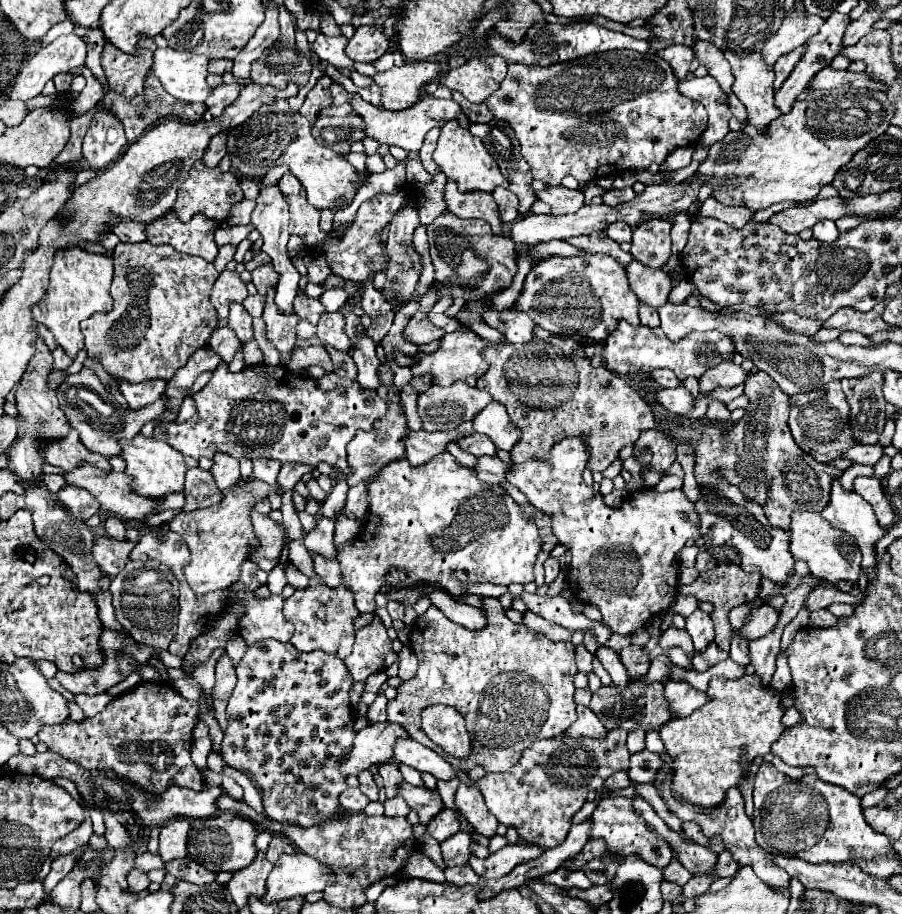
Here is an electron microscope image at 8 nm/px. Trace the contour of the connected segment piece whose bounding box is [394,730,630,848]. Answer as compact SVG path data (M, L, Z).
M610 730L604 738L576 738L576 740L572 740L572 738L556 736L552 740L538 740L536 744L532 744L522 754L520 762L512 766L510 772L486 774L480 780L472 780L466 770L450 766L434 750L420 746L412 738L398 740L396 746L394 746L394 762L398 762L398 764L408 764L408 766L412 766L420 772L432 774L438 780L448 782L452 778L458 778L466 786L478 786L478 790L482 792L482 796L486 800L488 810L498 818L498 822L504 824L504 826L516 828L516 832L522 840L526 840L528 844L540 846L540 848L554 848L554 846L564 842L564 838L568 836L570 826L572 826L572 816L582 808L582 804L586 802L588 792L590 790L602 790L608 776L612 776L618 770L628 770L628 758L630 758L630 754L628 754L628 748L626 748L626 732L620 732L620 730Z

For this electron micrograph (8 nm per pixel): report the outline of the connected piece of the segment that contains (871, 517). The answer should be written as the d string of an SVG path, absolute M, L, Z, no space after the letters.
M834 480L834 484L832 484L832 500L828 502L828 508L824 508L824 512L820 512L820 516L826 522L830 522L834 528L840 528L840 530L844 530L844 532L848 532L850 536L856 538L856 544L858 544L858 548L860 548L860 552L864 556L862 558L862 568L866 572L866 580L872 582L876 578L876 564L878 564L876 562L876 544L886 534L886 530L880 528L880 524L876 520L876 514L872 512L872 506L868 502L864 502L862 496L858 496L856 492L842 490L840 482Z

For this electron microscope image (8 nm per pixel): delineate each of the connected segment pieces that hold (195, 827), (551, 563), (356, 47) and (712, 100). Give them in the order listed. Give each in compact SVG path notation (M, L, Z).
M232 814L232 818L220 816L208 820L192 820L192 832L188 836L188 852L192 860L204 864L212 872L238 872L250 866L252 860L256 858L258 852L254 846L256 834L258 828L238 814Z
M550 556L550 558L544 562L544 570L546 570L545 583L549 585L556 579L560 572L558 560Z
M360 26L346 46L348 58L354 62L376 62L390 48L390 38L384 34L384 26Z
M712 76L684 80L678 84L678 92L684 94L686 98L704 104L704 108L708 110L710 122L700 138L700 144L710 146L728 134L728 120L732 114L726 104L726 94Z

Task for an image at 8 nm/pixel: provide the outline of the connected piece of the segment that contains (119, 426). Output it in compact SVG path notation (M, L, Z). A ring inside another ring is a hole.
M82 368L78 374L72 374L66 378L64 384L60 384L58 388L58 396L60 396L60 408L64 408L64 414L68 416L68 422L72 428L78 430L80 440L84 442L84 446L90 452L98 452L106 458L120 455L120 440L122 438L132 438L140 432L140 428L158 418L167 408L166 394L163 395L164 402L156 401L148 405L148 408L140 408L138 410L128 410L122 408L102 386L100 378L90 370L90 368Z

